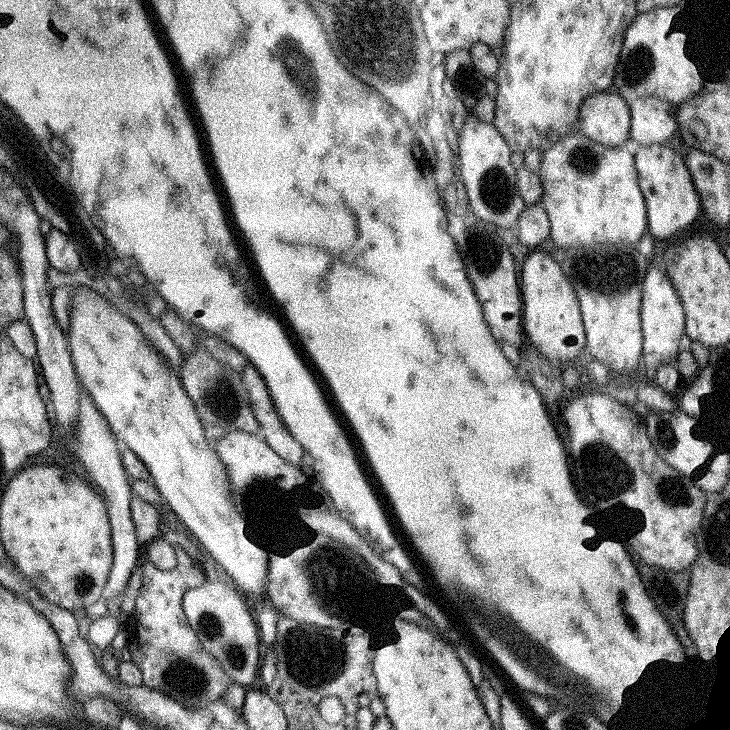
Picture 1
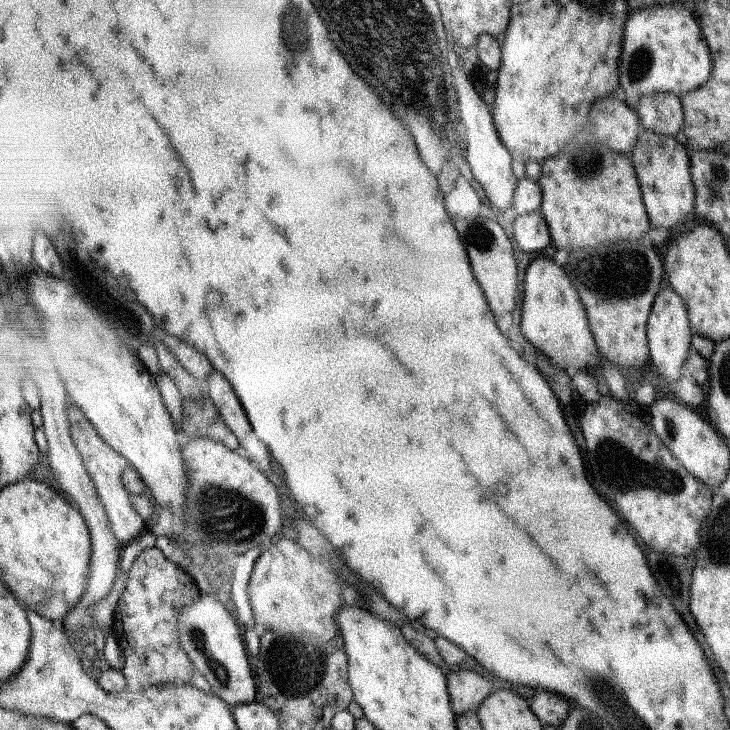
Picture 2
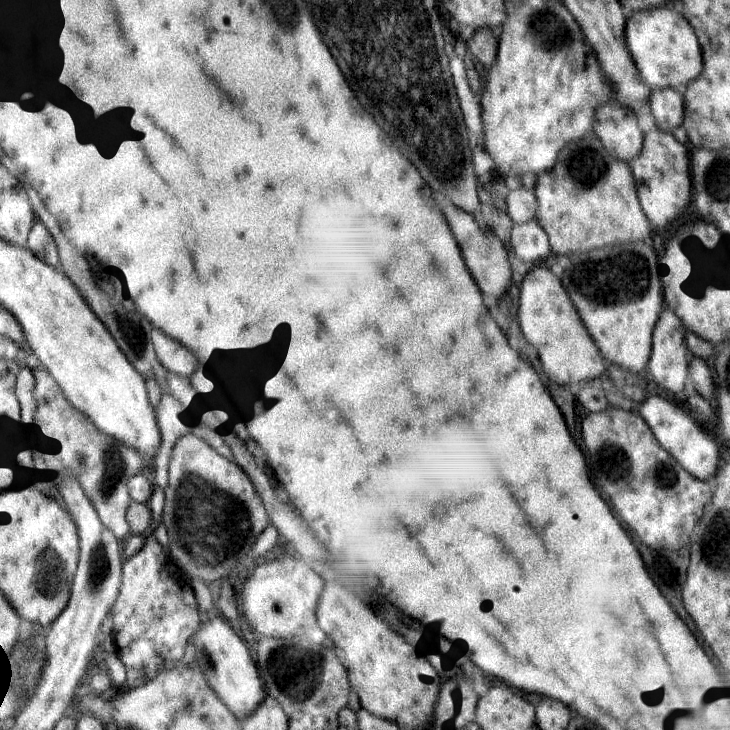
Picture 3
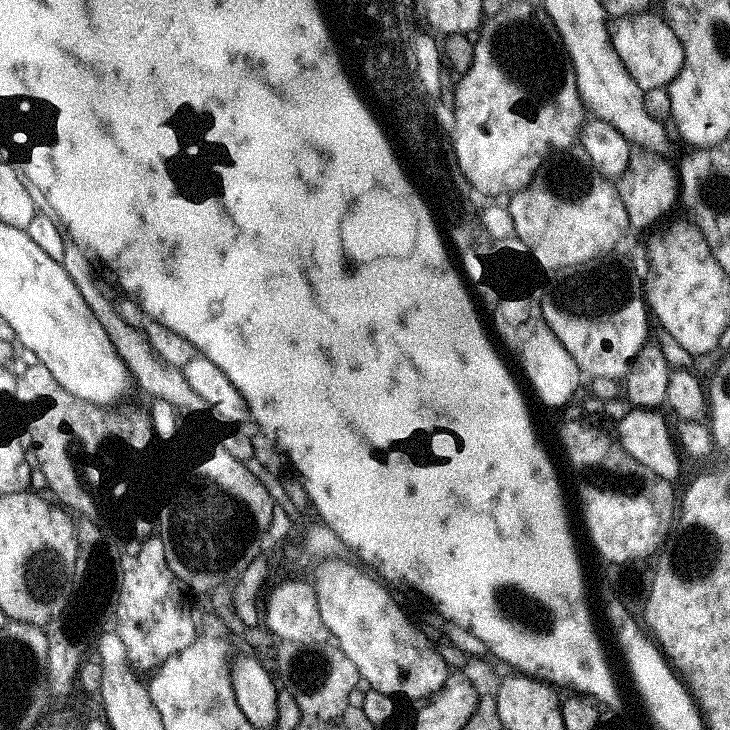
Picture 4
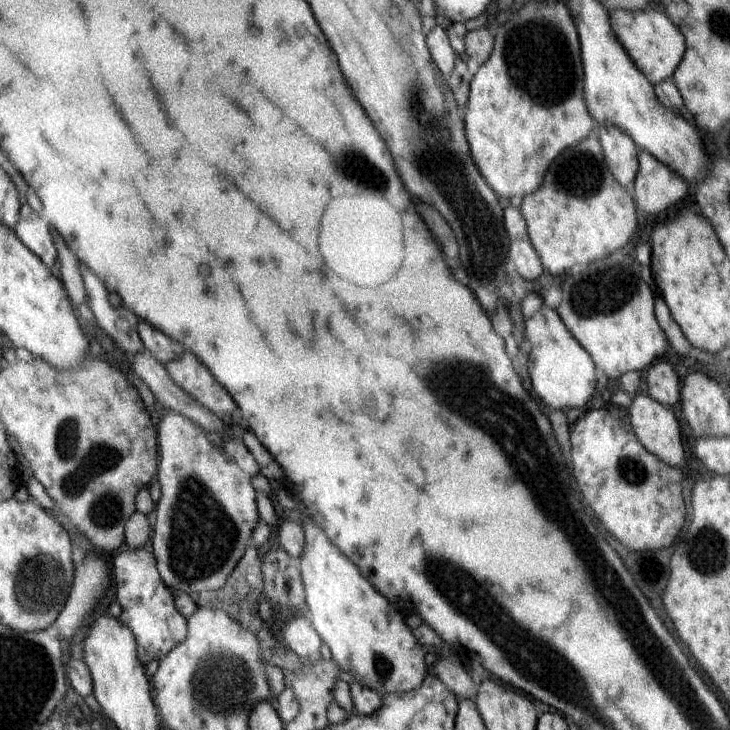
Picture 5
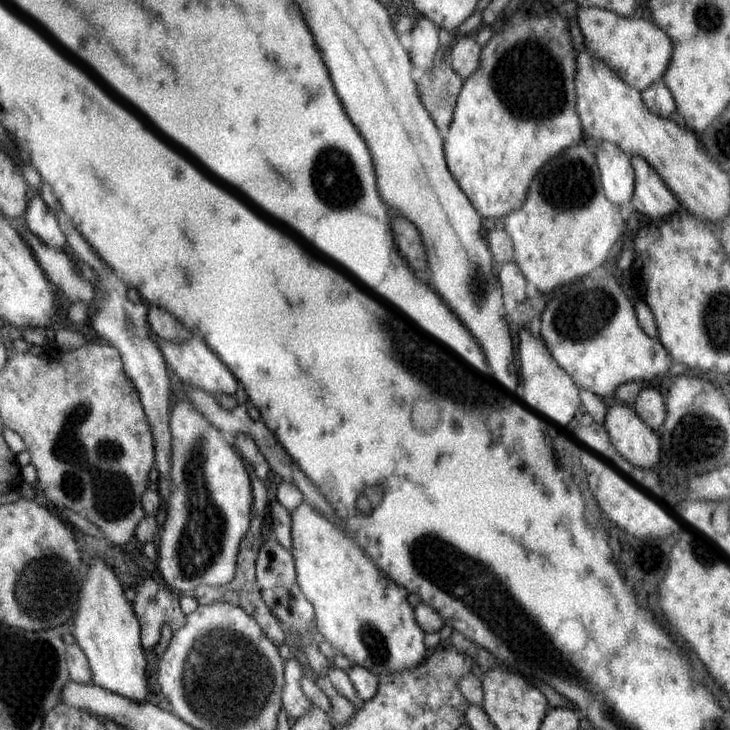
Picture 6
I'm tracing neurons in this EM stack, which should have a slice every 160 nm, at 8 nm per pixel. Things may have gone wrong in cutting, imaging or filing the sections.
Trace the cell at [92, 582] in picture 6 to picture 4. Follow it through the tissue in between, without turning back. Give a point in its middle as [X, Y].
[136, 721]

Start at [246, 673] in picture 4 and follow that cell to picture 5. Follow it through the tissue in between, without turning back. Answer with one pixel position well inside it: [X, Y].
[266, 729]

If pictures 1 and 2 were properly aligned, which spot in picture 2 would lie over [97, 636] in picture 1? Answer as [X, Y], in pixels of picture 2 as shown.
[87, 641]

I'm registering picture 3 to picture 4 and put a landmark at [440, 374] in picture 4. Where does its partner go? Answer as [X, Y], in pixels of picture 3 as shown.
[418, 383]

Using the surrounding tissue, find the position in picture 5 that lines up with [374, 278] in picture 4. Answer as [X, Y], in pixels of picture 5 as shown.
[358, 285]

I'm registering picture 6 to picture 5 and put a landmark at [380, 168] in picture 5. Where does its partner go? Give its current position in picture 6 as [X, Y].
[370, 181]

